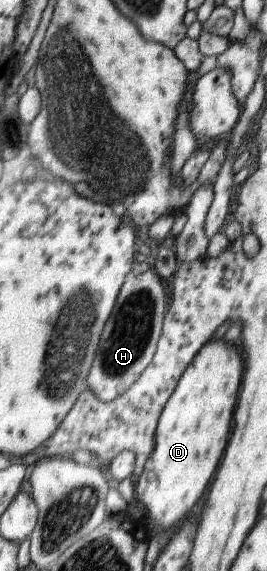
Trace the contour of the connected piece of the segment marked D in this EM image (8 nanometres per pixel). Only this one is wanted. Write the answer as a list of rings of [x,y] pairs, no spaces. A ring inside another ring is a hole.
[[[208,339],[207,342],[209,342],[209,346],[205,346],[205,350],[202,347],[195,360],[185,370],[176,392],[168,400],[164,413],[160,416],[160,424],[156,430],[156,449],[149,457],[135,487],[134,501],[143,507],[144,516],[149,517],[146,526],[151,534],[155,534],[157,528],[169,530],[169,528],[177,526],[183,518],[189,516],[189,512],[201,500],[201,494],[205,492],[205,488],[219,464],[219,458],[225,450],[225,444],[227,444],[231,412],[235,406],[235,396],[239,390],[243,366],[241,366],[237,348],[233,344],[227,344],[225,340]]]

